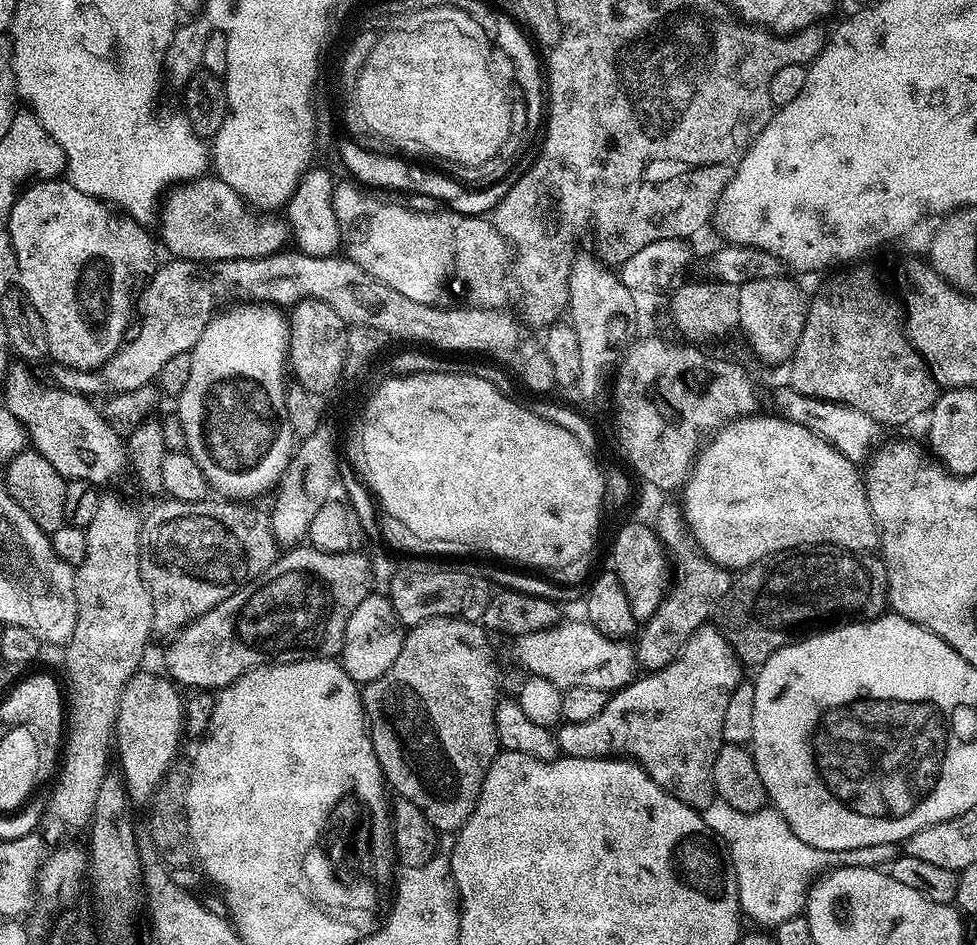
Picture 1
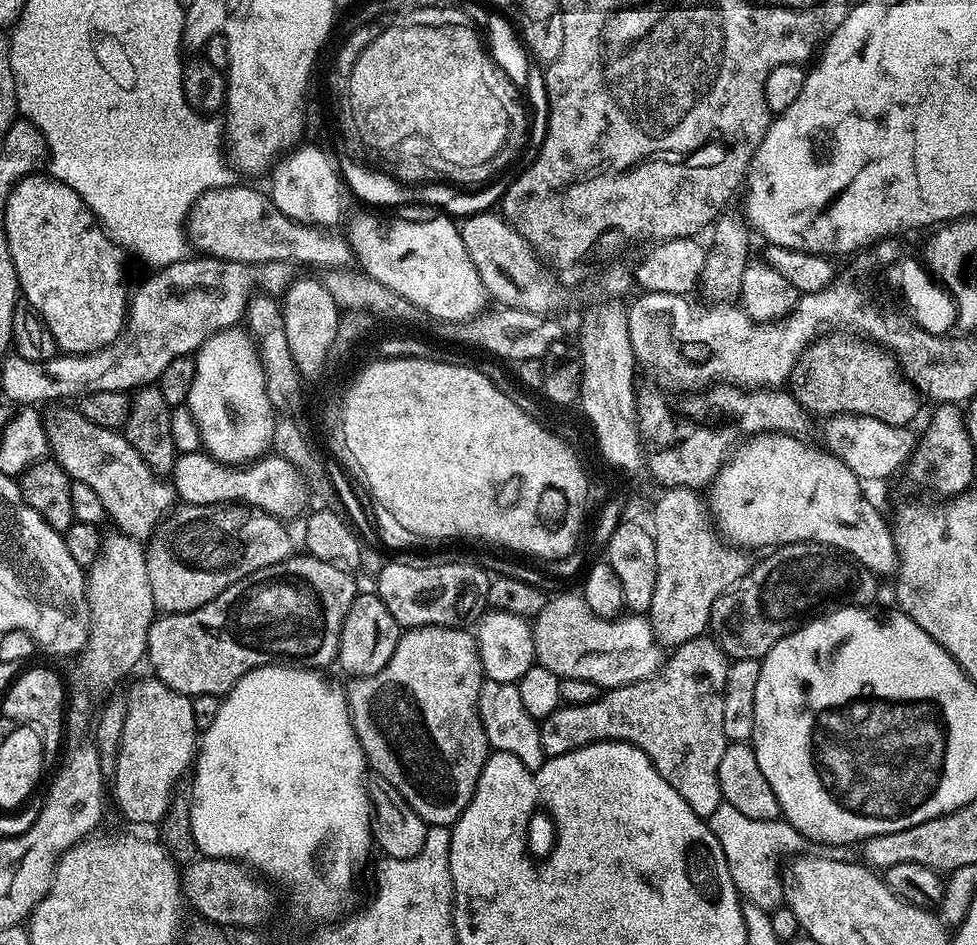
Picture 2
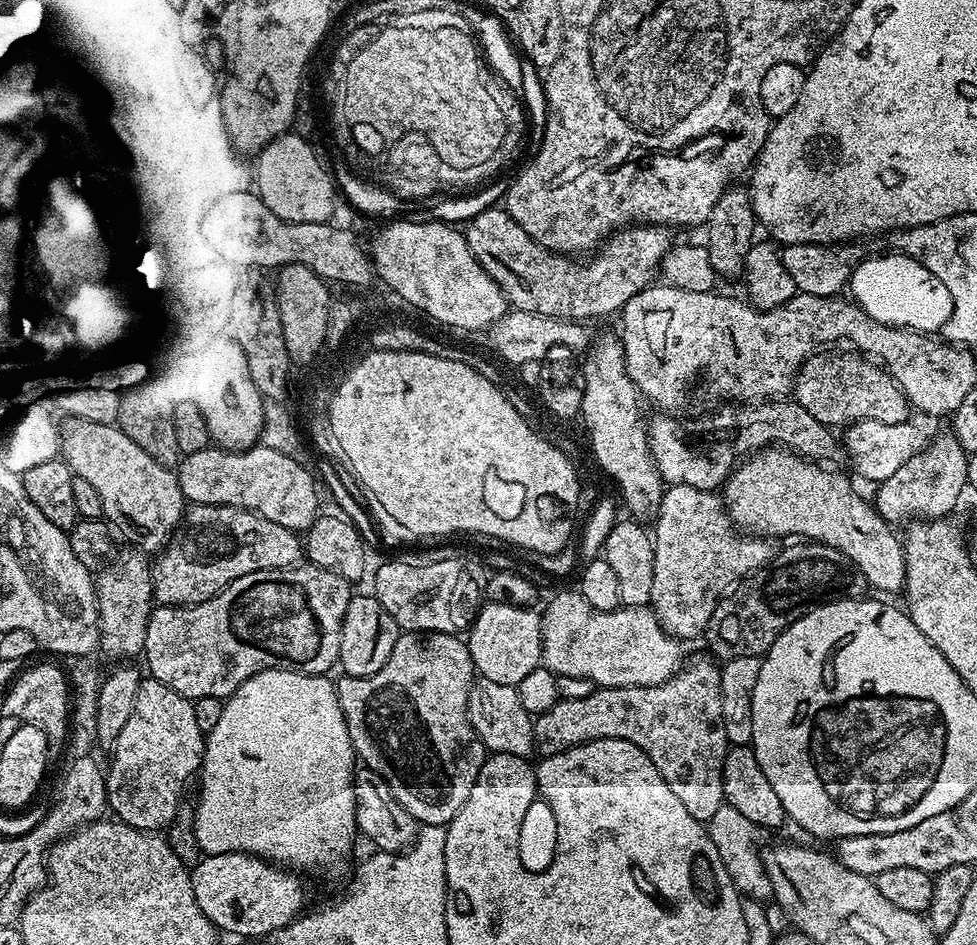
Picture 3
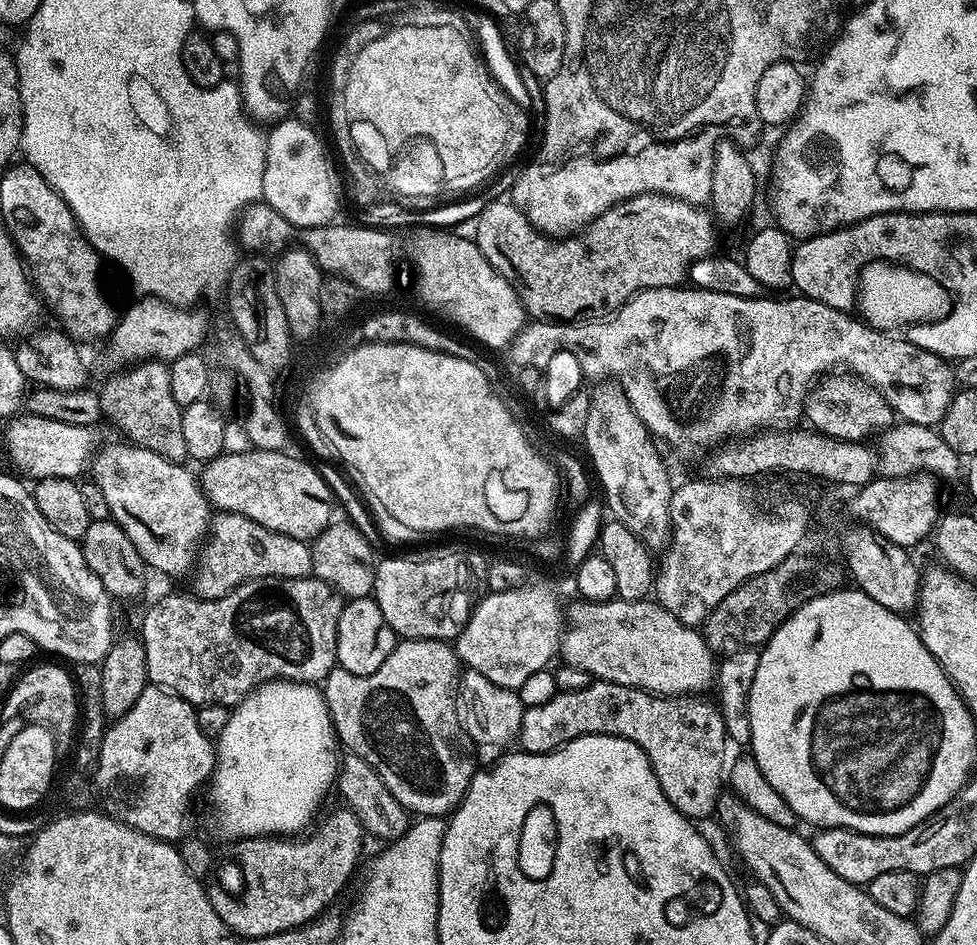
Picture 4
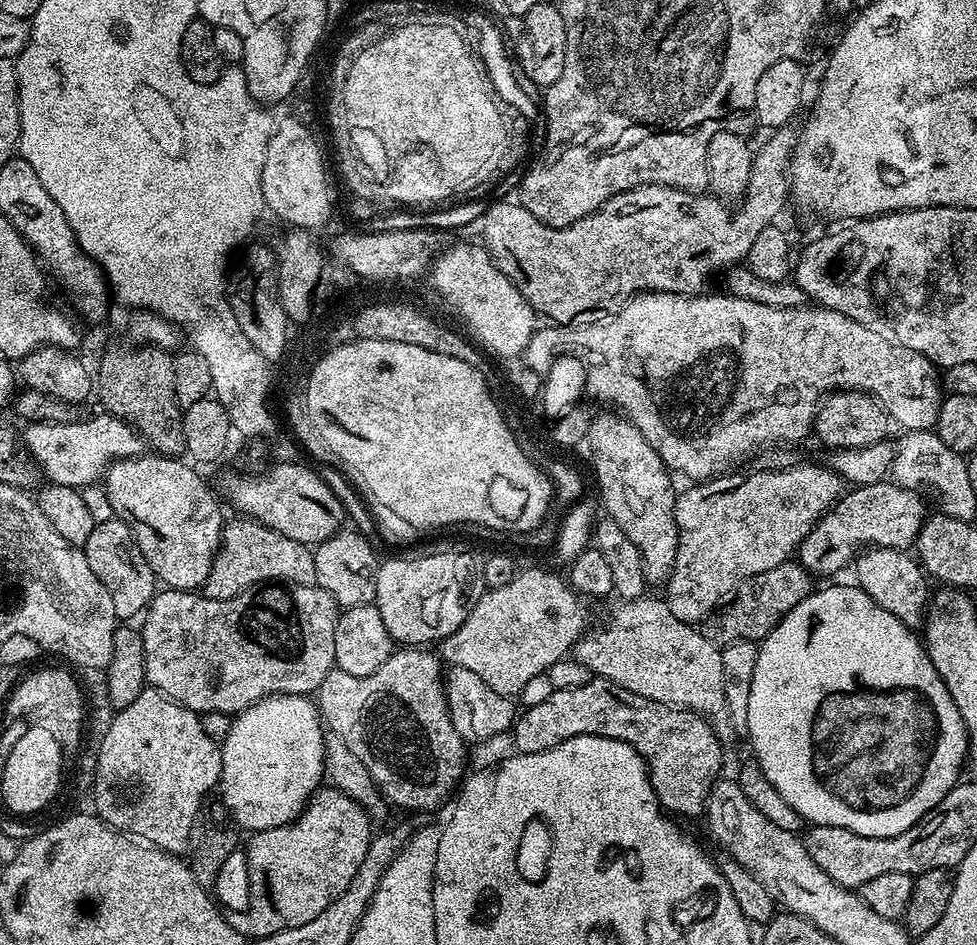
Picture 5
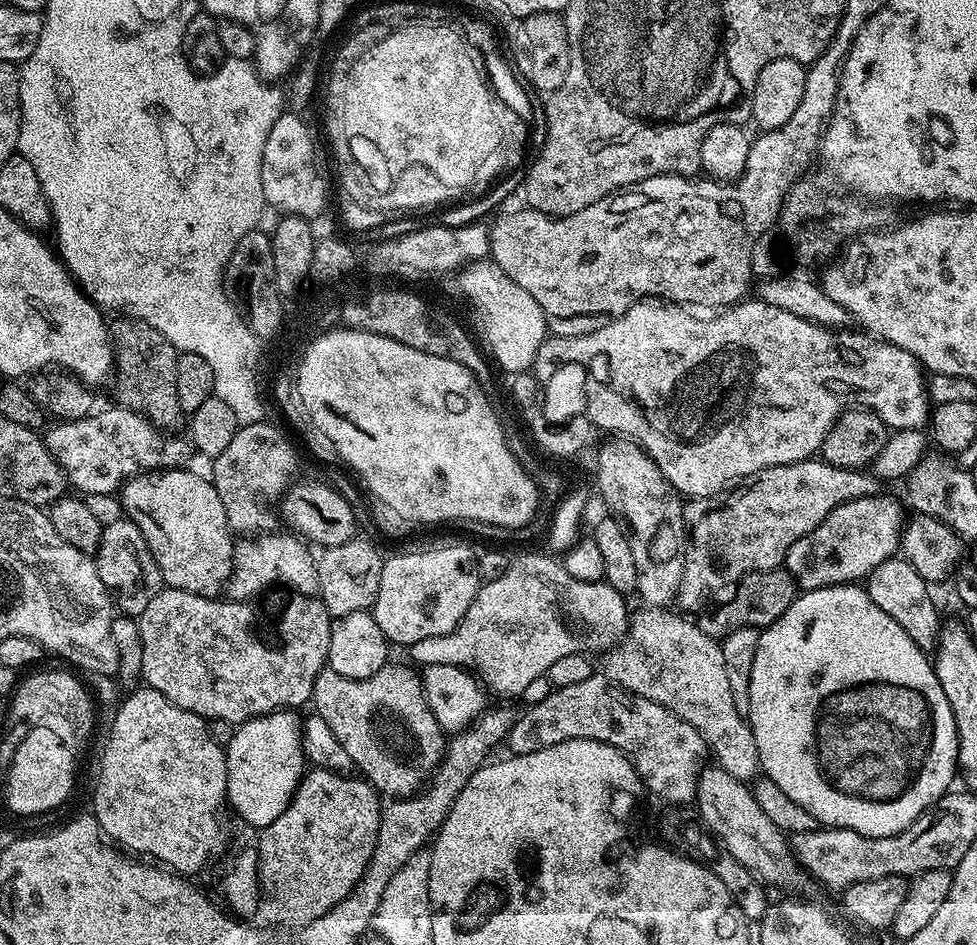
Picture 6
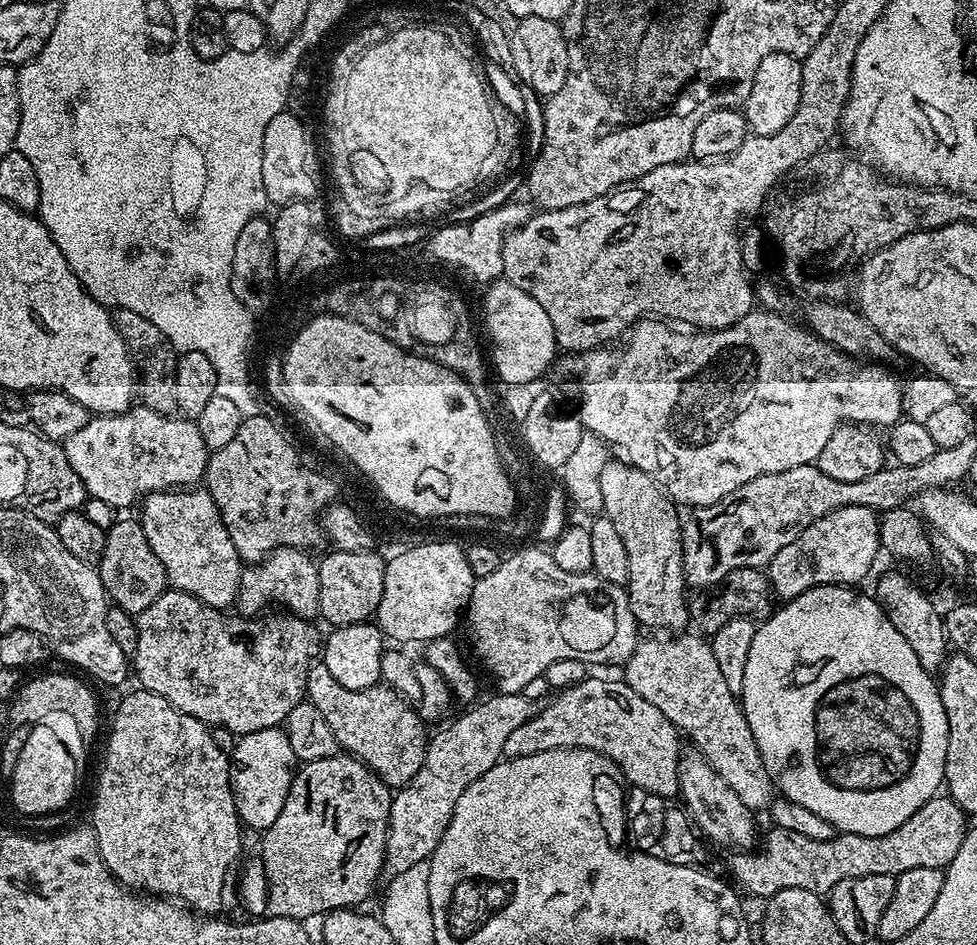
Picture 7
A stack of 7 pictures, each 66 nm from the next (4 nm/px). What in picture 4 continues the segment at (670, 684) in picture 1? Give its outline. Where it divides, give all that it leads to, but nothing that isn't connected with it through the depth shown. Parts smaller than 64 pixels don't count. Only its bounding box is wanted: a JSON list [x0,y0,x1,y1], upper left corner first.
[518,680,726,822]

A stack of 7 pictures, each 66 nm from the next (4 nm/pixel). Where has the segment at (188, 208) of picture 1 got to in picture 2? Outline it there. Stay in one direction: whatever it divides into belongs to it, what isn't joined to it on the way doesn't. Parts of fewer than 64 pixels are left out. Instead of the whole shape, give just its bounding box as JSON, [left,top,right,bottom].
[186,188,353,270]

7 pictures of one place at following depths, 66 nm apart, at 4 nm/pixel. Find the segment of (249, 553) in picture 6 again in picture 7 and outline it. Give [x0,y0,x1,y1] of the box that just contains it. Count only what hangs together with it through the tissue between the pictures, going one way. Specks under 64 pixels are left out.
[235,548,320,618]

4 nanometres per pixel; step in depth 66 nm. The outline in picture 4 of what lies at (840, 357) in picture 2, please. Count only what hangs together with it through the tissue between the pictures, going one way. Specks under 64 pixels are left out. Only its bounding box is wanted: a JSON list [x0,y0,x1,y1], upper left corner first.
[803,374,898,441]

